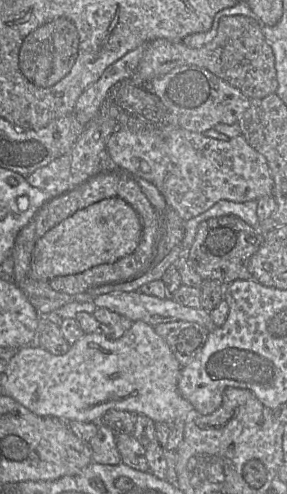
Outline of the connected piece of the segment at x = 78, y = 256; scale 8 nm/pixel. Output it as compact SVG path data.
M110 197L78 210L72 216L49 230L36 243L32 253L32 277L49 281L54 277L74 275L84 272L100 264L113 264L117 260L130 255L137 248L142 235L142 223L139 215L125 200Z

